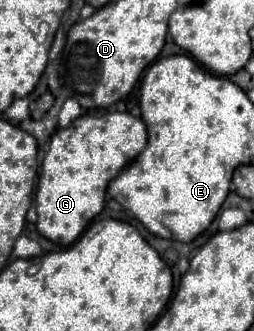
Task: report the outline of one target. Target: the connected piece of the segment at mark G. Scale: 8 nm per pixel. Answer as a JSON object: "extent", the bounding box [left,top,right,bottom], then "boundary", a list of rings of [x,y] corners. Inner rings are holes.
{"extent":[34,111,146,248],"boundary":[[[109,111],[101,117],[87,114],[68,130],[58,130],[48,143],[34,196],[38,233],[60,248],[70,248],[90,222],[104,211],[110,180],[136,160],[146,144],[146,122],[128,112]]]}

